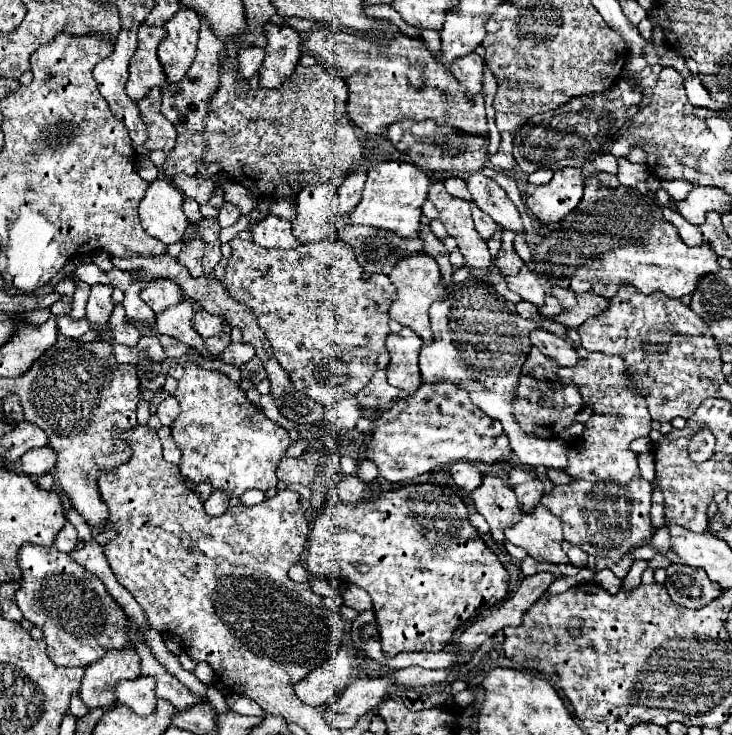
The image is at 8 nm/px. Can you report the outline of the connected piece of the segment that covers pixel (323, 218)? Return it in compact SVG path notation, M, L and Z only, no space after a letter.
M344 177L326 181L322 185L308 185L296 197L298 215L292 221L294 235L302 243L322 241L328 237L328 219L334 215L332 205L336 201L336 191L340 189Z

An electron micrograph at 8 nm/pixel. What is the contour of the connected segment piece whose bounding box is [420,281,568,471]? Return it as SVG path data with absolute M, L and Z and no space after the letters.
M480 281L456 283L446 301L432 303L430 323L436 339L420 351L422 383L432 385L448 381L466 389L472 403L480 407L480 411L502 423L504 433L510 439L510 449L522 465L544 465L562 471L568 463L566 443L560 439L538 439L536 435L528 435L516 423L514 409L510 407L518 393L516 383L520 369L530 351L528 333L538 329L538 323L522 319L516 313L514 303L506 301L500 293Z

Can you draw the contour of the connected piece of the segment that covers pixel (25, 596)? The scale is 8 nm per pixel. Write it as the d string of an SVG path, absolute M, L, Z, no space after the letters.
M26 543L20 547L18 565L22 569L22 581L16 603L24 619L42 629L48 657L54 665L88 667L110 649L134 649L132 639L126 635L128 619L124 611L120 611L120 605L110 597L104 583L78 565L68 553L56 547Z

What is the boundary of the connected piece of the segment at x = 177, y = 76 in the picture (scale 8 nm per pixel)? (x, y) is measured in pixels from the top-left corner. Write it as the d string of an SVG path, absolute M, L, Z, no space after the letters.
M180 9L164 27L168 37L158 47L158 61L168 83L178 83L196 57L200 17L194 11Z

